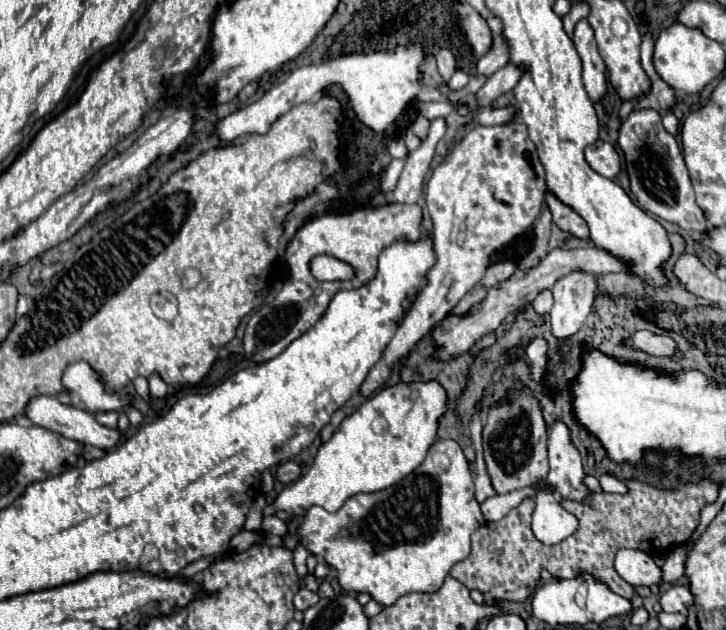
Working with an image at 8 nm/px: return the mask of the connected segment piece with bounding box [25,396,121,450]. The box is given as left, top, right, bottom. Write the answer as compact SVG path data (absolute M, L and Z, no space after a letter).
M35 396L35 398L31 398L27 408L25 408L25 416L35 426L47 428L47 430L57 432L61 436L67 436L71 440L77 440L77 442L83 442L83 444L91 444L91 446L97 446L97 448L103 448L103 450L111 450L121 438L119 430L111 430L111 428L101 426L91 412L75 408L75 406L69 406L69 404L63 404L63 402L59 402L57 396Z

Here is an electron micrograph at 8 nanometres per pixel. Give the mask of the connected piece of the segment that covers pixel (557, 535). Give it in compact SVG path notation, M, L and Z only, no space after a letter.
M537 492L533 532L543 544L559 544L577 530L577 518L563 510L551 492Z

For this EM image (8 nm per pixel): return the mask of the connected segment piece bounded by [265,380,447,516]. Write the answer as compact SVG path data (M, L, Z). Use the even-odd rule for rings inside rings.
M437 380L399 382L381 388L339 424L331 438L319 446L309 472L285 486L265 514L293 512L303 516L311 506L337 512L347 498L359 492L379 492L393 486L425 460L431 444L437 440L437 424L445 412L447 392Z

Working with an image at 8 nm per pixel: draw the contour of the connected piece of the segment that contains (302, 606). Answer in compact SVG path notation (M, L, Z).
M301 588L301 590L295 594L295 598L293 598L295 608L301 610L301 612L305 612L309 606L313 606L313 604L317 604L317 602L319 602L319 596L317 596L315 592L307 590L307 588Z

